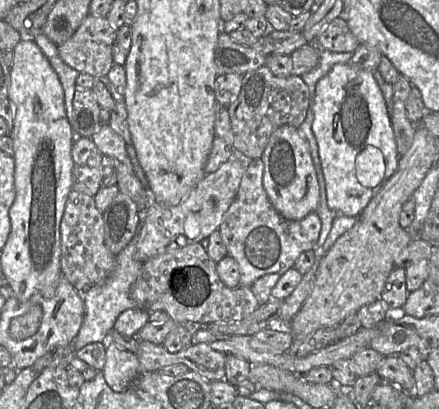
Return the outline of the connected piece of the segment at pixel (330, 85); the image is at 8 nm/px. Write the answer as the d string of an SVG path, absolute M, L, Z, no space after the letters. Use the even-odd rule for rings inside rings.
M337 63L316 84L312 131L318 144L327 204L338 214L358 217L399 164L391 116L373 72Z

